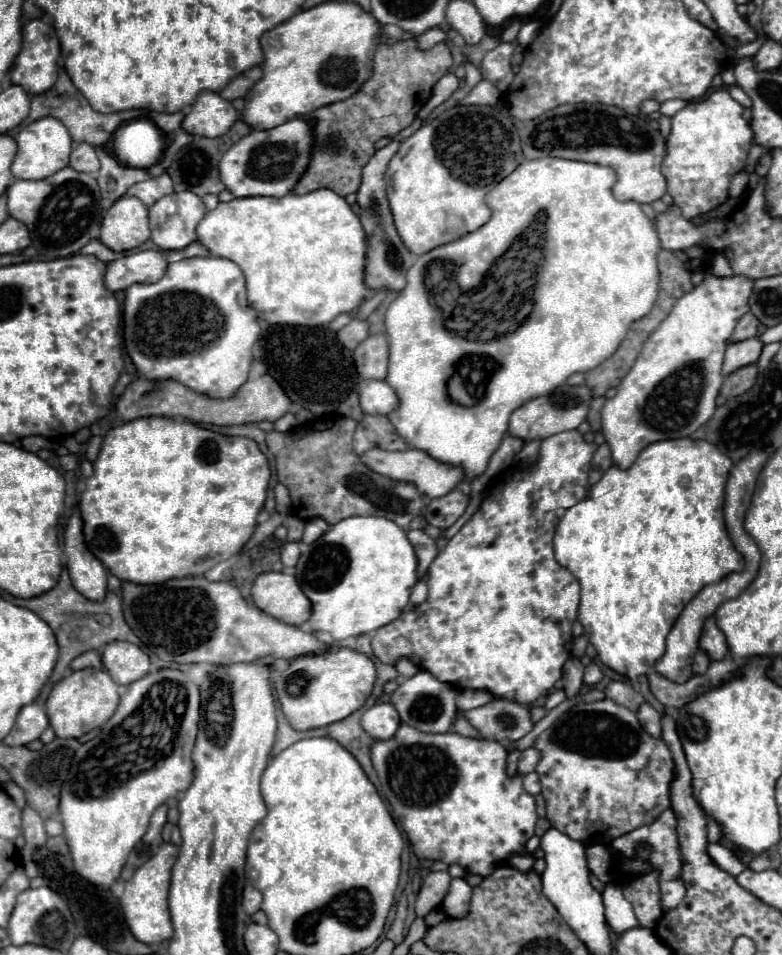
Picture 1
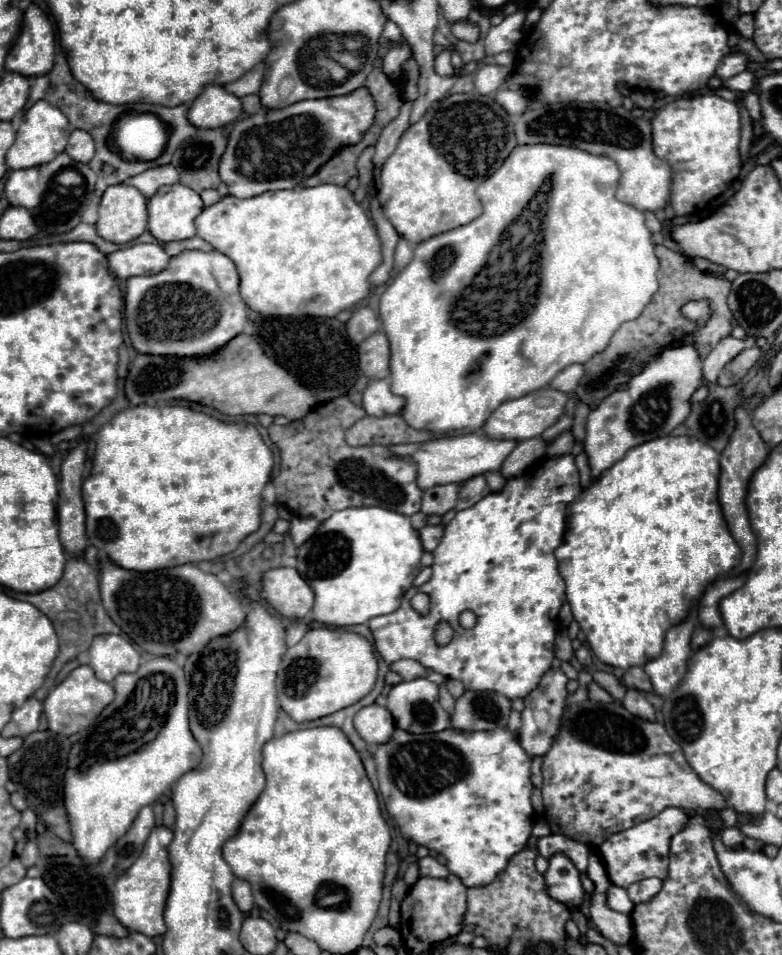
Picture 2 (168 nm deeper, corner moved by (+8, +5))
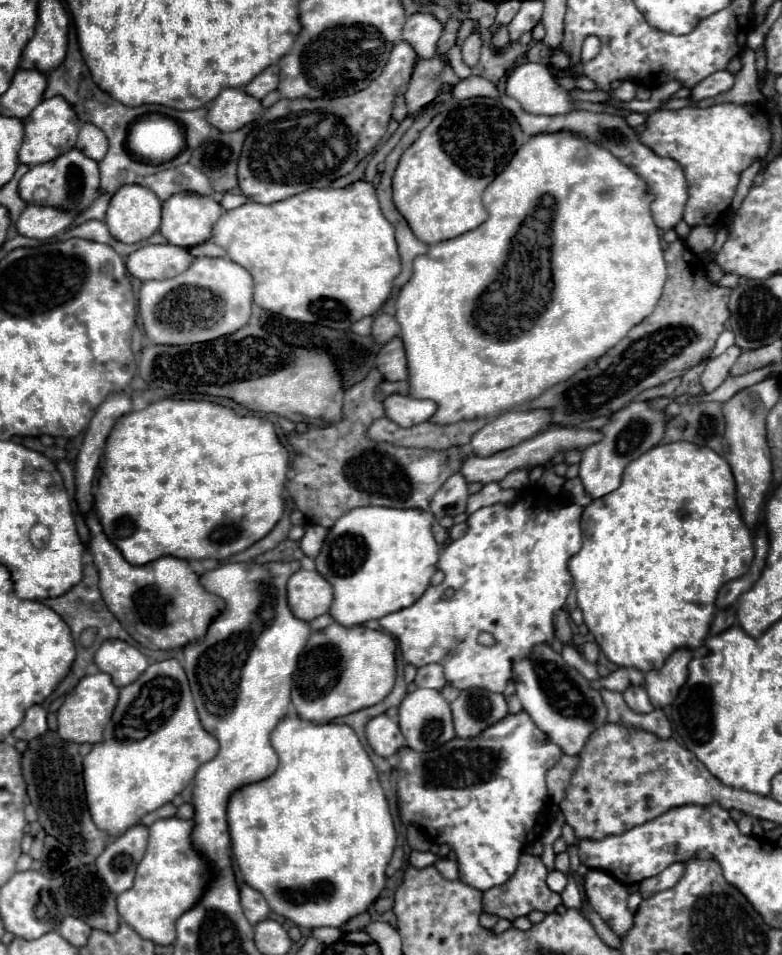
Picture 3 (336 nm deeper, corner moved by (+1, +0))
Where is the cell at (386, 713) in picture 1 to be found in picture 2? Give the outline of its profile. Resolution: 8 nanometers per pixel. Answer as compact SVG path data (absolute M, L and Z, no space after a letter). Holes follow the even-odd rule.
M372 704L354 716L354 728L366 744L384 744L384 740L390 740L396 726L392 714L386 708Z

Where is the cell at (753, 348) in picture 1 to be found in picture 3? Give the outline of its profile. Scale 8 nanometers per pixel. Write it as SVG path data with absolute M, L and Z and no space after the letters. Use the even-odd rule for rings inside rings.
M733 345L733 347L729 347L723 355L713 357L713 359L707 361L705 371L703 371L703 375L701 375L701 385L703 385L703 389L705 389L707 393L715 391L715 389L729 377L729 369L731 369L731 365L735 363L735 359L737 359L739 355L741 355L741 349L739 349L737 345Z

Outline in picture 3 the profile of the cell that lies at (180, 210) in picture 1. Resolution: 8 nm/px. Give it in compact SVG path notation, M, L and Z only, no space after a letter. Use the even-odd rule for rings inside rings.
M175 193L167 201L163 201L163 219L161 219L161 235L177 247L193 247L211 237L211 227L221 217L223 209L213 195L195 195L195 193Z

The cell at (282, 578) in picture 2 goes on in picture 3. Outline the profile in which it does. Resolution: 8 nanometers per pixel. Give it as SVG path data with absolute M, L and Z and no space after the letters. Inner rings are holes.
M299 569L287 581L287 601L291 613L301 621L311 621L329 611L333 589L315 571Z

